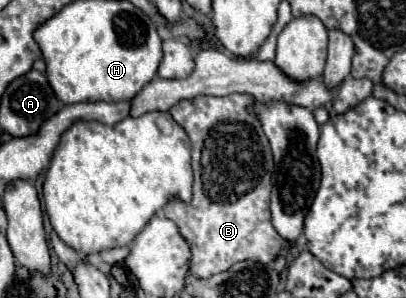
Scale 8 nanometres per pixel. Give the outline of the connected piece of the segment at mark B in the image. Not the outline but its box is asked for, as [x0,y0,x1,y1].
[163,93,285,279]

